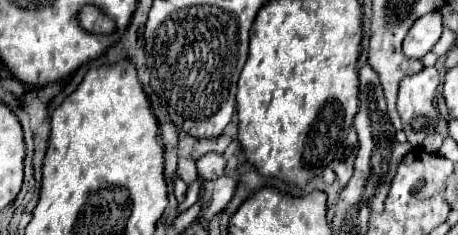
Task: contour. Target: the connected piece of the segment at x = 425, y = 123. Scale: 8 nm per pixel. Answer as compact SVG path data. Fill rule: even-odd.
M426 67L416 75L404 77L398 91L398 115L402 129L412 147L422 147L422 141L438 131L440 111L436 105L440 75L434 67Z

